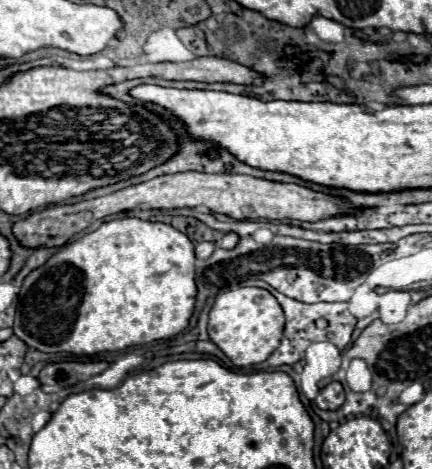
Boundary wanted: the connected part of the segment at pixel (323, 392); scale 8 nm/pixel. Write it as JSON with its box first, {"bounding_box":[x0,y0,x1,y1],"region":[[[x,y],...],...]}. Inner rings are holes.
{"bounding_box":[316,381,344,409],"region":[[[332,381],[324,389],[320,389],[316,397],[316,405],[320,409],[338,409],[342,403],[344,403],[344,389],[342,389],[342,383],[338,381]]]}

